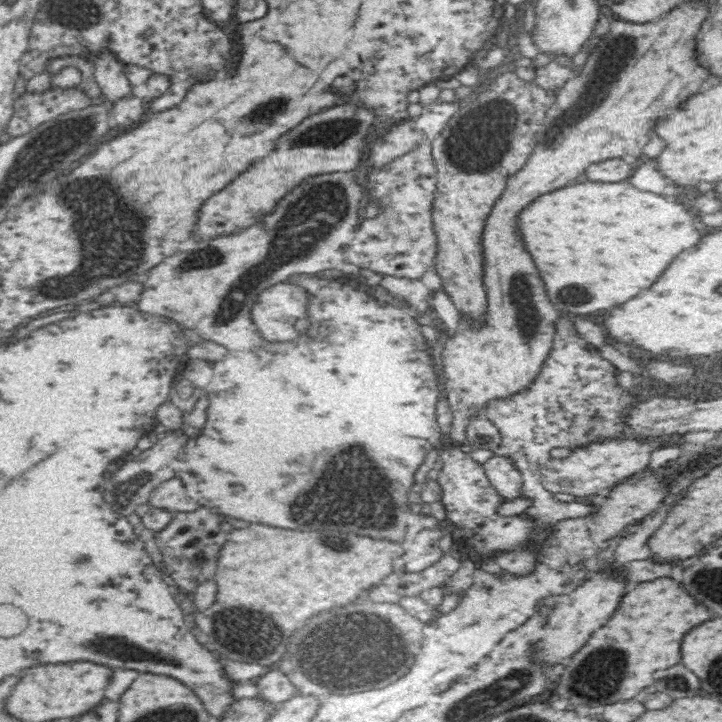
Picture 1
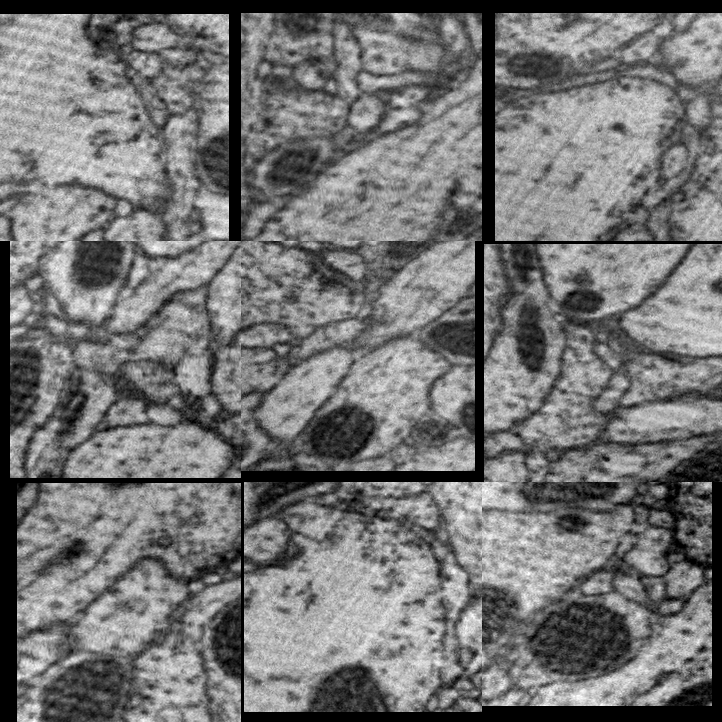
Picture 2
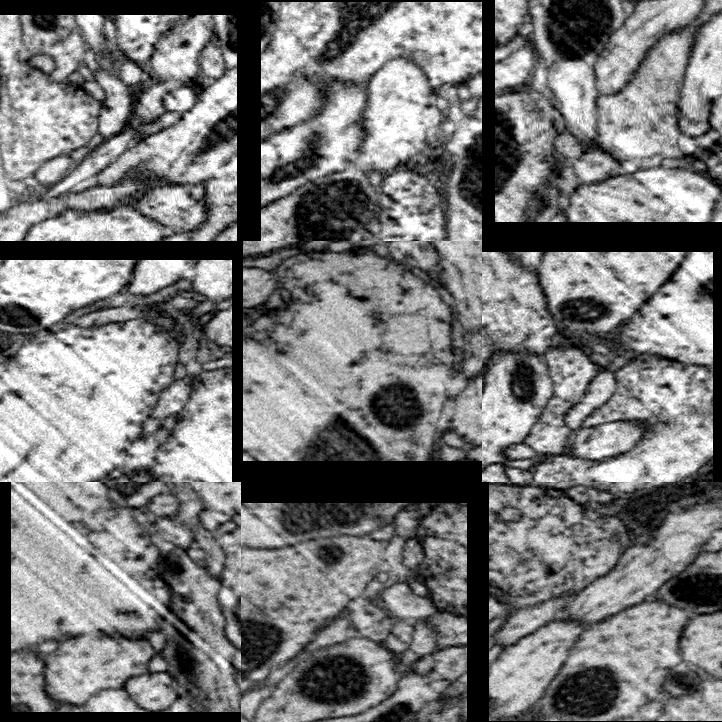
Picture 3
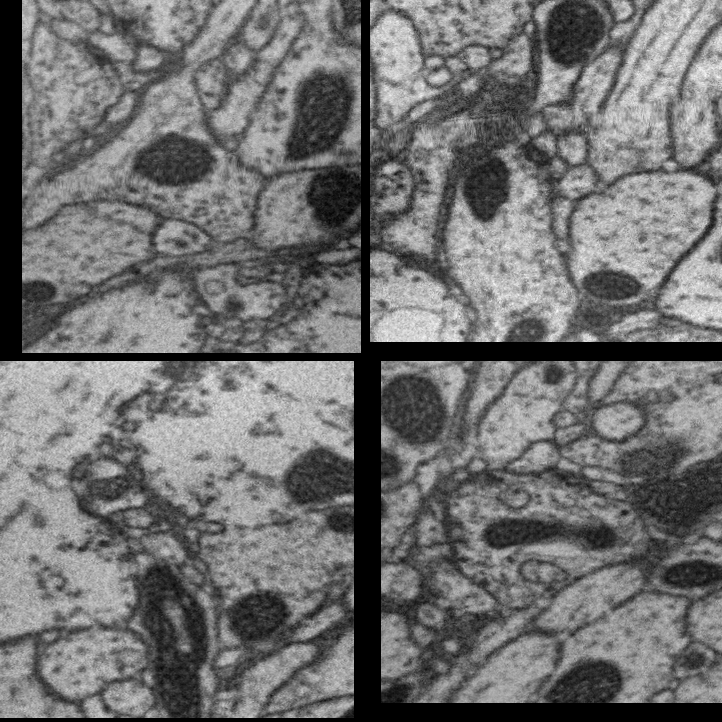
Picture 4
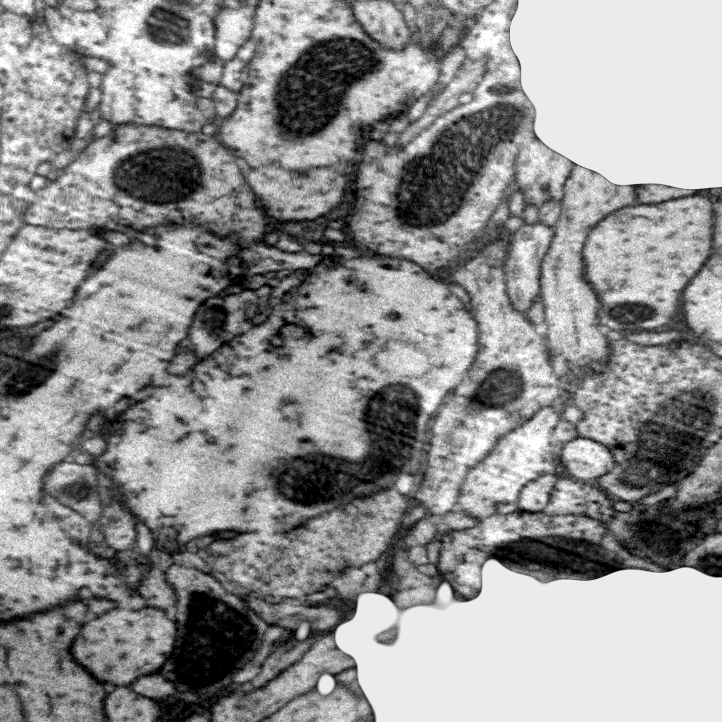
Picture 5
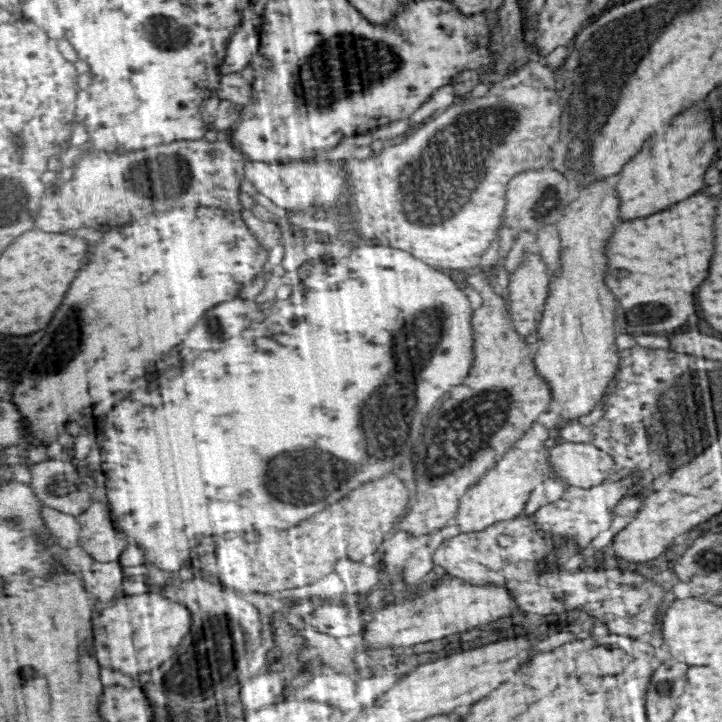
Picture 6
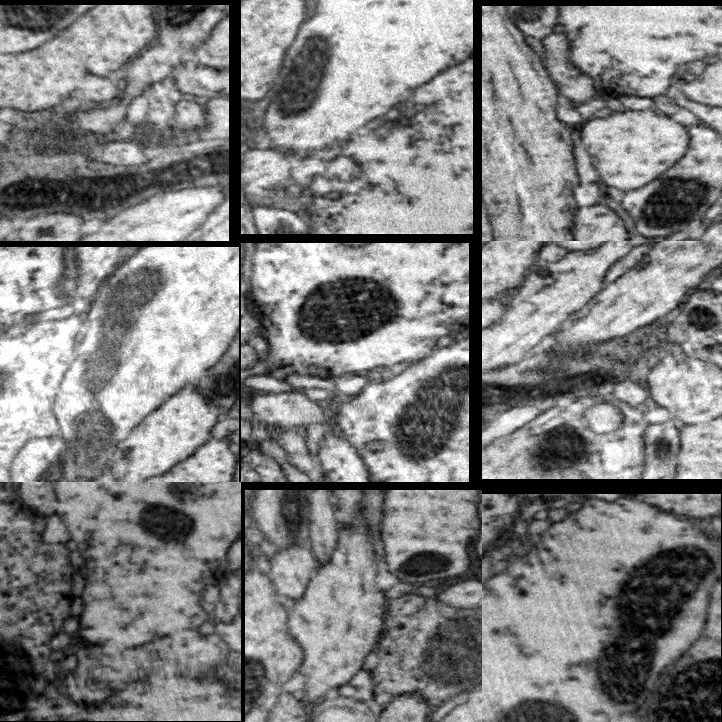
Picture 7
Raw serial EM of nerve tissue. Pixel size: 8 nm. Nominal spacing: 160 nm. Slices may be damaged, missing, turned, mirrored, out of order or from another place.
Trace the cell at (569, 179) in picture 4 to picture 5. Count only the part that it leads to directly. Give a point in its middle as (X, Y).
(530, 244)

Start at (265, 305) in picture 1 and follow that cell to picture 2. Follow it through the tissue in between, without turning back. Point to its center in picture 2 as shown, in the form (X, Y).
(266, 542)

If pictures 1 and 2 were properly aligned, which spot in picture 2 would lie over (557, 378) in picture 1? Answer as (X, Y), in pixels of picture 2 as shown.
(559, 380)

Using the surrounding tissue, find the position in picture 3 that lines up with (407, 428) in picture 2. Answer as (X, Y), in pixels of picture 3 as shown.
(661, 678)

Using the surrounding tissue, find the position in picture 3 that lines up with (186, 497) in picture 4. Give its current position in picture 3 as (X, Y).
(205, 492)

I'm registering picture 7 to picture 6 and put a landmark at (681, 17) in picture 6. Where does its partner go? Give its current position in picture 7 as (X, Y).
(198, 263)

